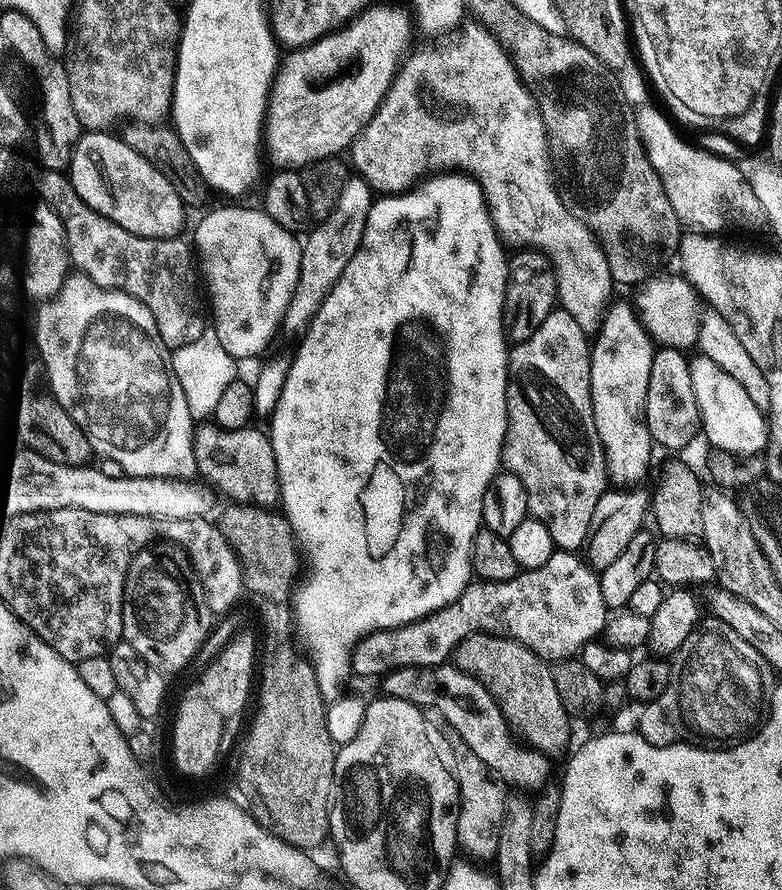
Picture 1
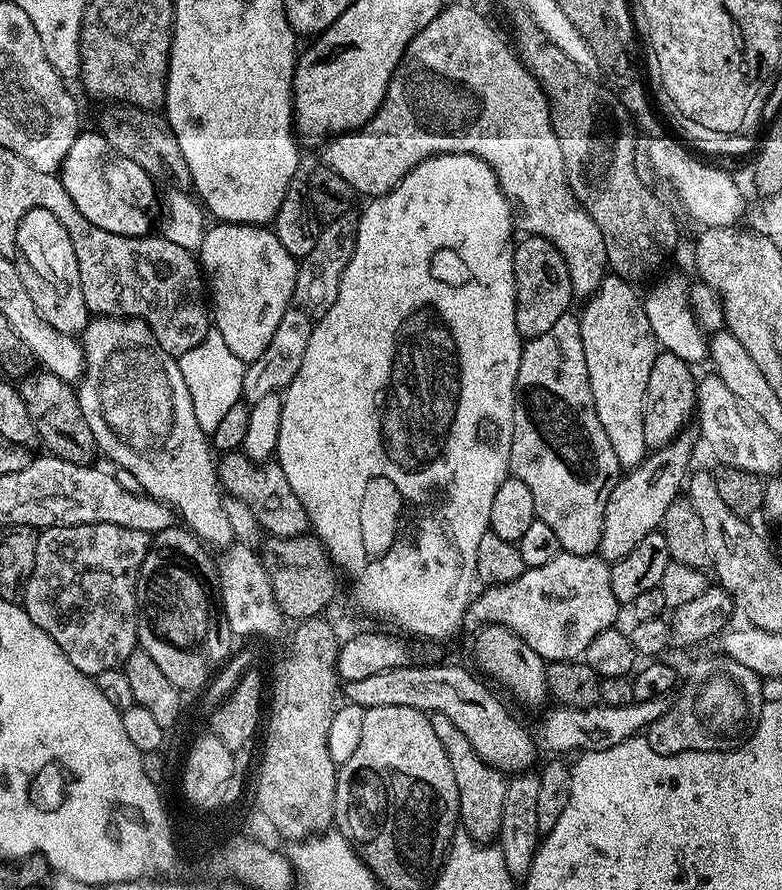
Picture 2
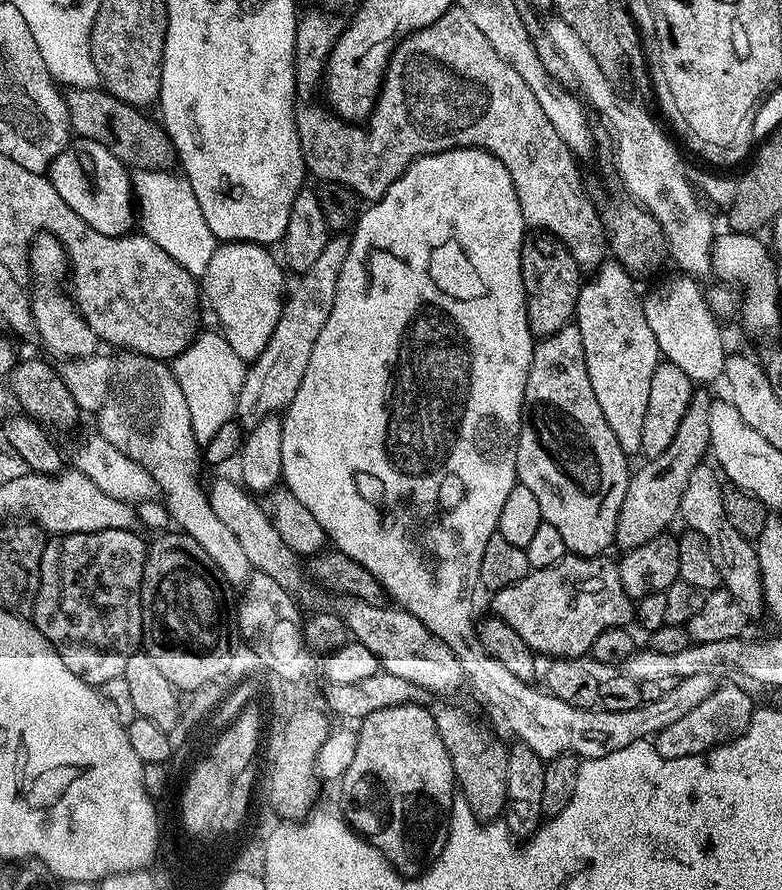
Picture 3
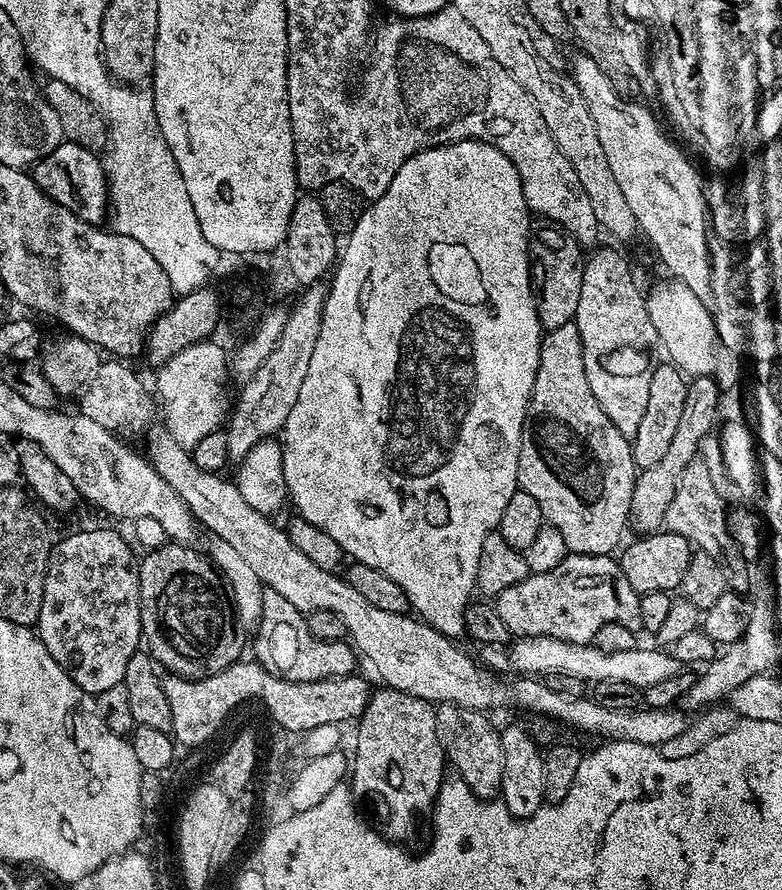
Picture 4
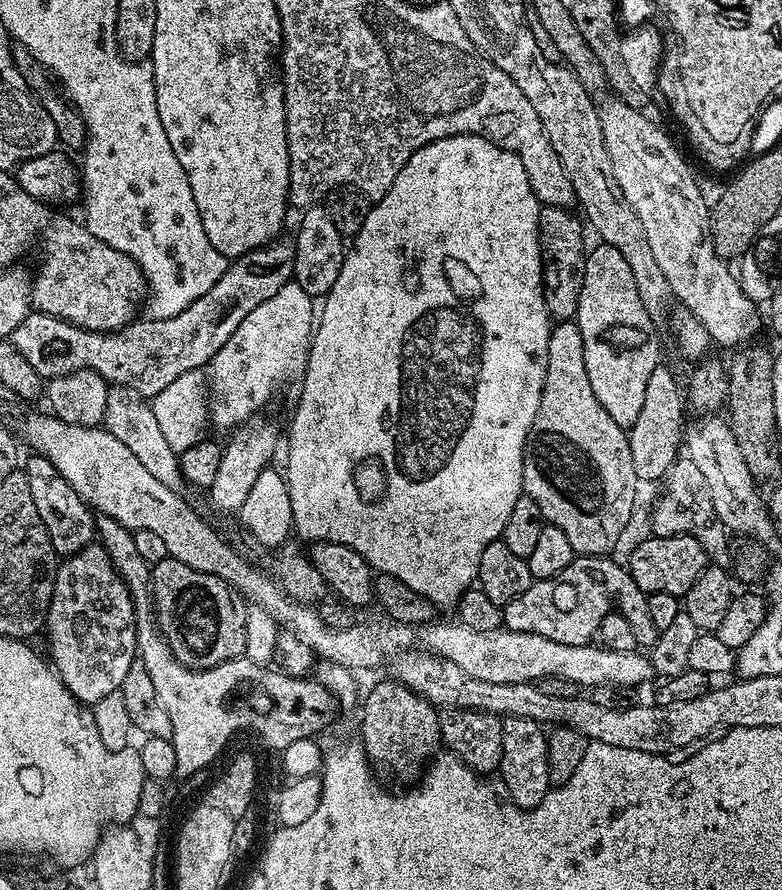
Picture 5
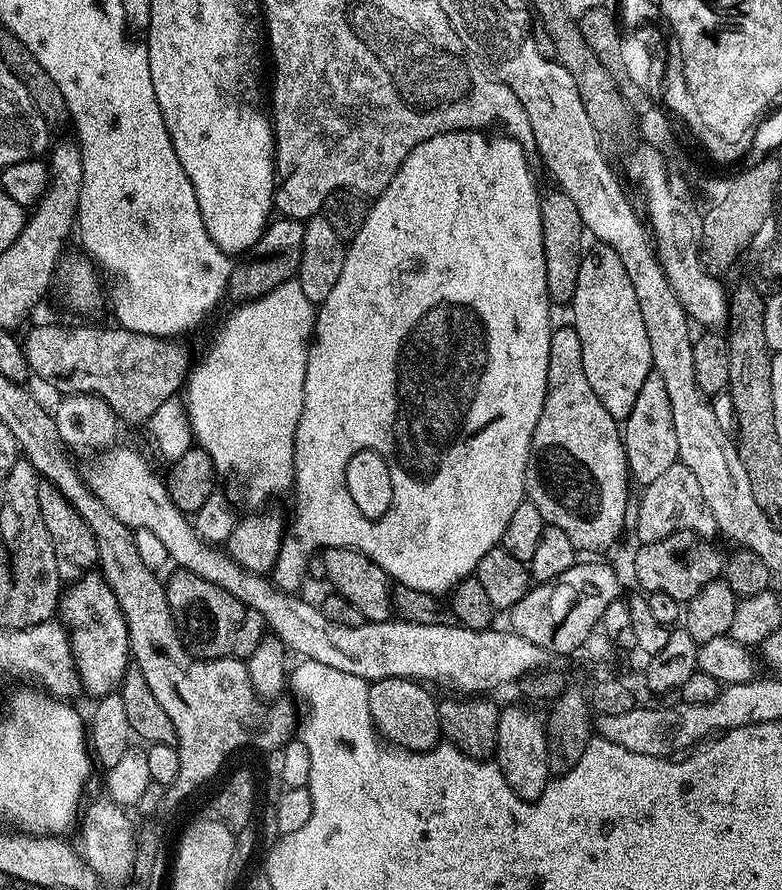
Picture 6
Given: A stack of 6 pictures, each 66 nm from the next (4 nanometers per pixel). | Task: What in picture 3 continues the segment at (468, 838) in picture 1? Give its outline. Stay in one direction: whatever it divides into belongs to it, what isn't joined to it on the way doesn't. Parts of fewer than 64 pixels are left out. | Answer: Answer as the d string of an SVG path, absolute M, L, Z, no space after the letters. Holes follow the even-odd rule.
M433 703L431 709L442 746L446 746L446 754L450 754L459 795L468 803L477 820L491 822L497 819L506 806L506 744L456 704Z

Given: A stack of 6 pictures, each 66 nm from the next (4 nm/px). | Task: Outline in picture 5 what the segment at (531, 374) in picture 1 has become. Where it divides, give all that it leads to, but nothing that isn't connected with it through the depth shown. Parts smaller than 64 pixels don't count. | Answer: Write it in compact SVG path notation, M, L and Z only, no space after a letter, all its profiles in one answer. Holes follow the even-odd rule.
M575 319L553 323L548 357L546 358L546 382L542 386L542 398L538 402L538 414L528 431L528 444L524 448L523 495L538 502L547 523L558 526L570 541L570 546L582 556L607 557L608 552L620 540L620 535L632 520L636 508L634 458L630 458L630 442L625 428L618 426L594 398L590 377L586 375L586 358L582 350L582 330Z

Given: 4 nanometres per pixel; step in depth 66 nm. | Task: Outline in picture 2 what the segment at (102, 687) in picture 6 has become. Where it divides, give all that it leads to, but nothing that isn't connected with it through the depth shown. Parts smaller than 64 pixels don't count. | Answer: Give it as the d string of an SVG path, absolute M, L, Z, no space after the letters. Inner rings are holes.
M55 524L36 538L36 557L32 572L24 581L22 606L34 622L42 626L83 674L96 676L111 668L119 669L136 649L136 583L142 562L150 550L149 533L113 524Z

